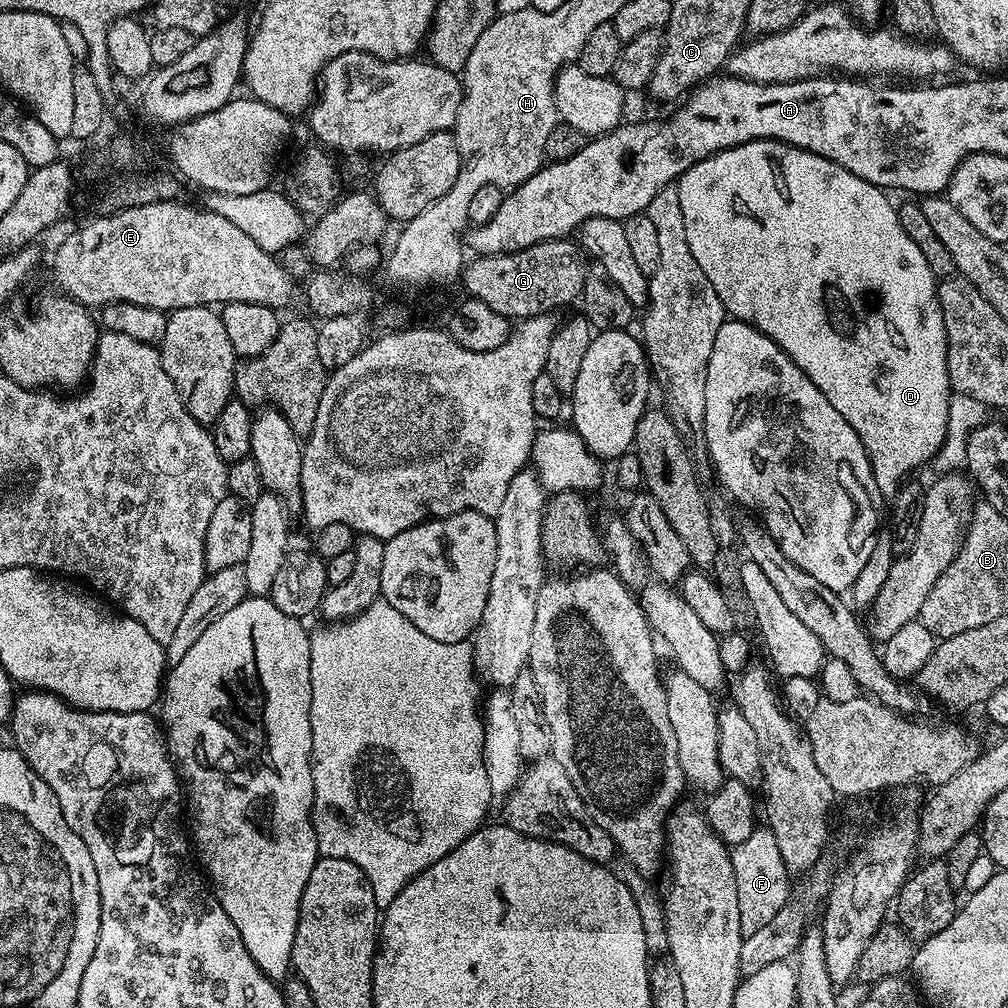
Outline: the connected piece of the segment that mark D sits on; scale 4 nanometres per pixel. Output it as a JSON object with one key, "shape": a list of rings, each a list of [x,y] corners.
{"shape":[[[751,140],[721,152],[713,152],[712,155],[707,156],[702,162],[690,166],[690,170],[686,170],[678,181],[678,198],[682,201],[682,218],[686,218],[686,243],[690,246],[690,254],[694,254],[694,258],[698,261],[698,266],[702,266],[706,278],[710,278],[710,286],[714,286],[714,290],[718,293],[718,298],[722,298],[722,306],[725,313],[731,319],[741,320],[743,324],[753,324],[759,332],[766,334],[766,338],[770,338],[775,342],[796,363],[798,370],[805,372],[810,378],[810,382],[814,382],[814,386],[818,386],[818,390],[822,390],[822,394],[826,394],[826,402],[830,402],[830,406],[834,406],[834,410],[838,410],[838,414],[842,414],[842,418],[846,418],[846,422],[850,422],[852,429],[860,436],[862,446],[868,451],[868,457],[872,463],[874,482],[878,482],[878,490],[881,497],[884,498],[895,496],[900,485],[915,473],[912,471],[915,468],[922,467],[923,464],[925,467],[942,446],[942,442],[946,438],[948,407],[954,395],[952,383],[948,381],[948,339],[946,338],[946,326],[942,318],[942,306],[938,302],[938,294],[936,293],[938,278],[932,273],[930,266],[926,266],[926,258],[922,254],[922,250],[918,250],[918,246],[914,246],[913,240],[910,239],[910,234],[906,234],[906,230],[902,230],[902,222],[900,221],[897,205],[895,203],[892,205],[888,201],[888,196],[889,193],[885,189],[877,188],[875,184],[858,178],[858,174],[850,174],[850,170],[838,166],[834,161],[822,158],[813,152],[804,152],[802,149],[793,146],[793,144],[787,144],[781,140]]]}

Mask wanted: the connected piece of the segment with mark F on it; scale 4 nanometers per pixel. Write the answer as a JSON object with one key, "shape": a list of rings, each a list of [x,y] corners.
{"shape":[[[764,826],[755,827],[749,838],[733,845],[731,865],[734,866],[735,881],[738,885],[739,922],[742,923],[742,932],[747,938],[766,926],[766,923],[770,922],[778,910],[789,901],[790,873],[782,862],[772,832]]]}

